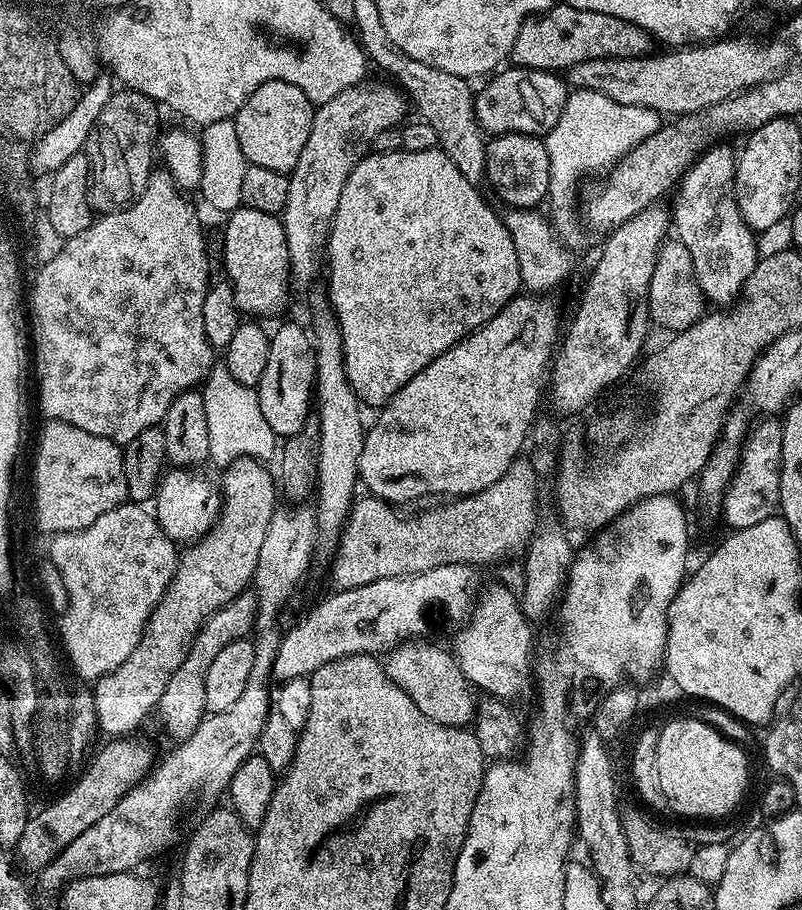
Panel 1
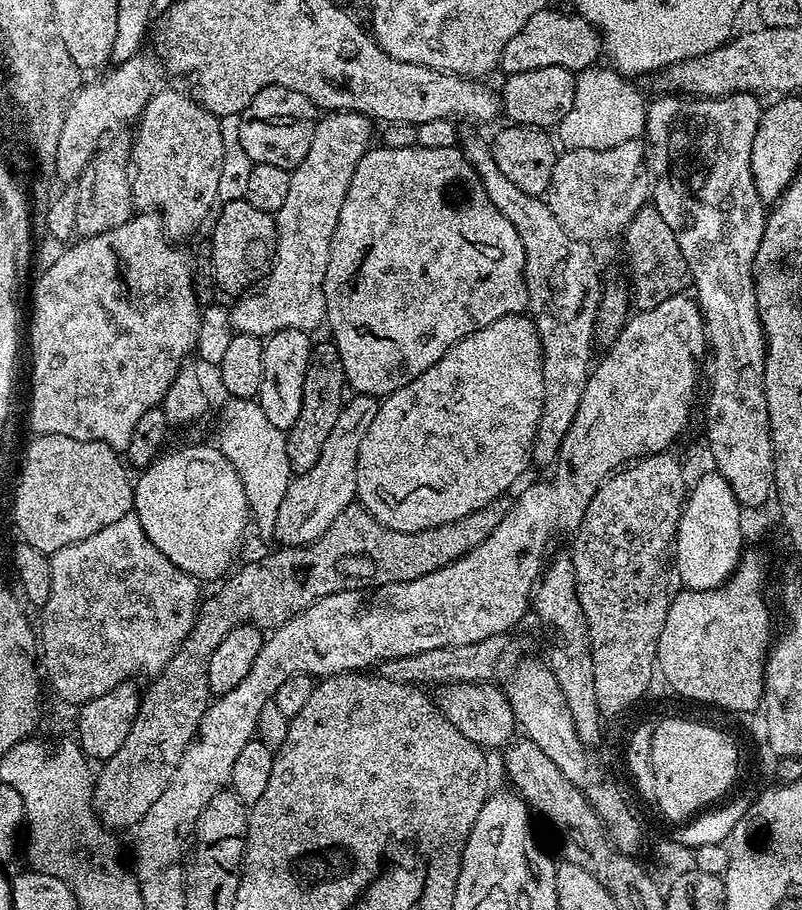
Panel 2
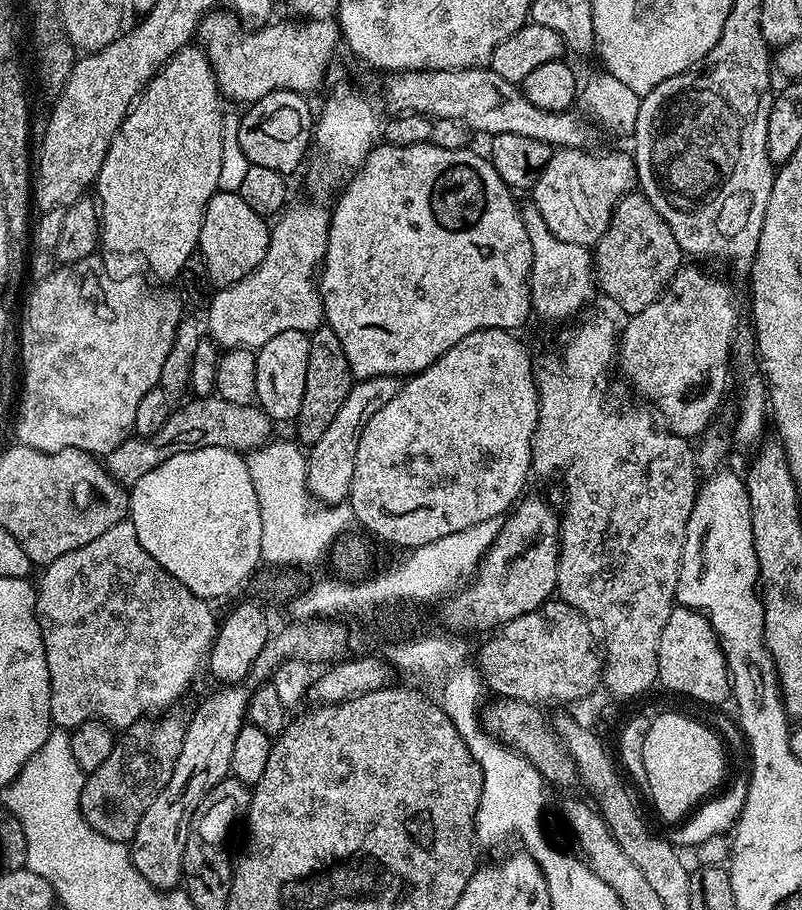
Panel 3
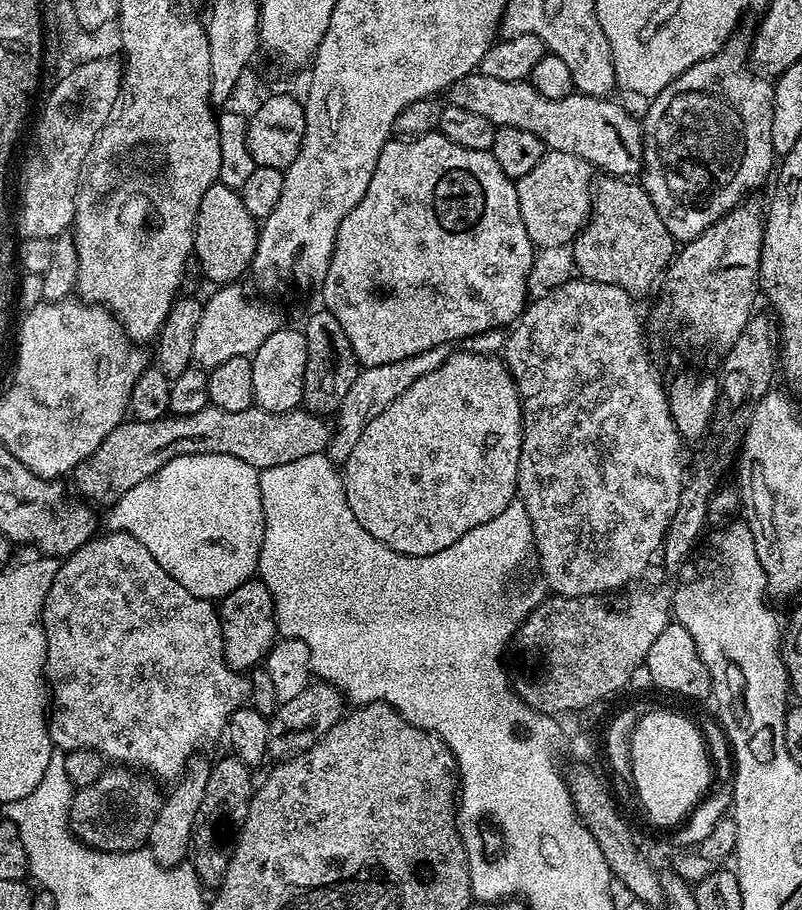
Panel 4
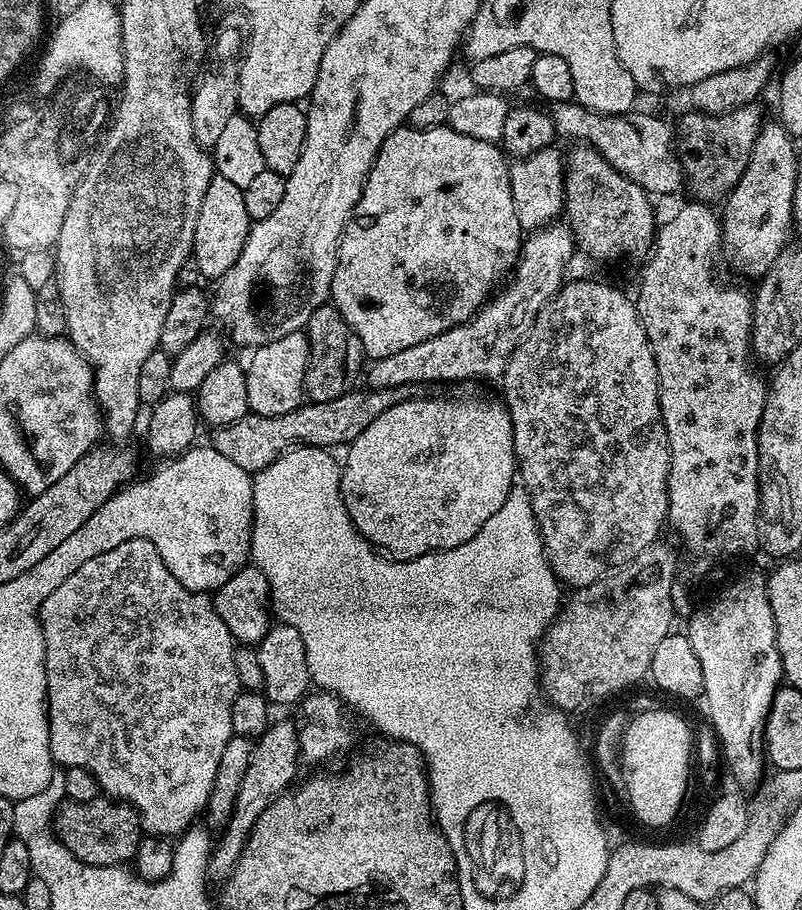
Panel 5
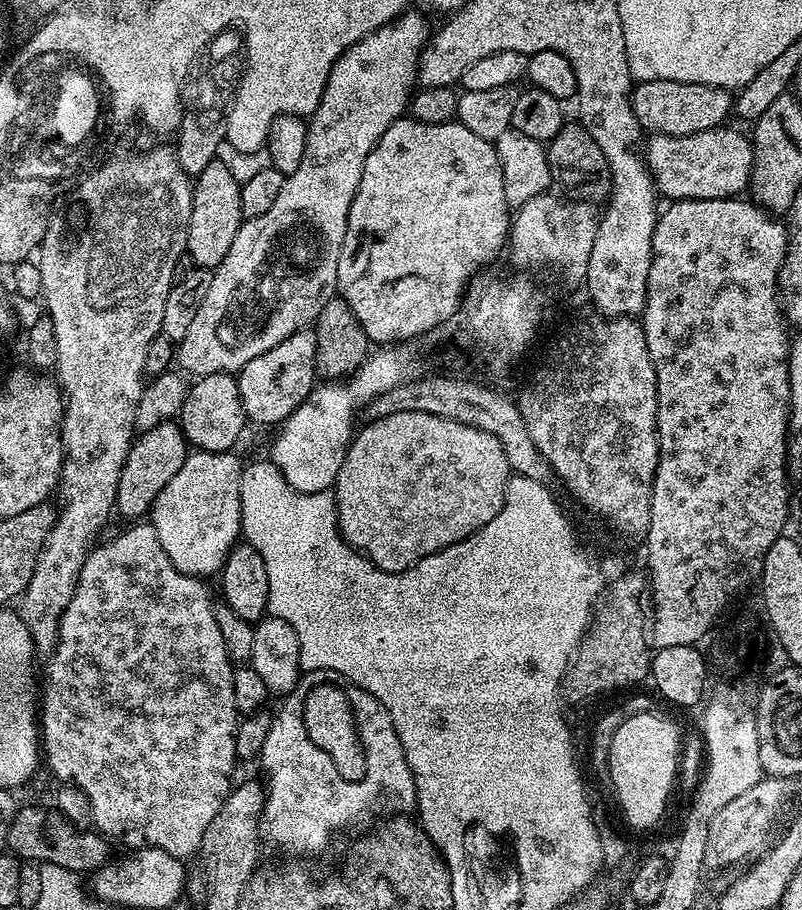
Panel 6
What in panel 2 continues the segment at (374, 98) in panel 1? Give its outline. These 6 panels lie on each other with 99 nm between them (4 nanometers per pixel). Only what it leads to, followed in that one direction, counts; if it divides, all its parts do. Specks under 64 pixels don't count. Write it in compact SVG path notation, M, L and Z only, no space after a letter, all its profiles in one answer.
M328 112L316 122L314 142L306 158L291 169L290 191L276 217L276 252L272 268L255 290L231 305L232 327L236 332L267 338L278 330L293 328L311 333L326 320L326 262L330 262L330 242L338 226L342 202L358 162L374 140L373 121L360 112Z

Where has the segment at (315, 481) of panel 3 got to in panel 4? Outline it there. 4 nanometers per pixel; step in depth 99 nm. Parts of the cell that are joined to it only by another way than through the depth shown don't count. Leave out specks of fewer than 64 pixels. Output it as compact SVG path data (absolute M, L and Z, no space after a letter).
M443 344L434 346L434 350L422 350L422 354L402 358L402 362L386 362L386 366L361 367L340 408L335 412L332 441L328 444L327 455L336 462L347 460L350 450L354 450L355 444L358 443L358 438L362 438L362 430L369 419L378 415L388 401L398 398L398 394L404 393L413 382L418 382L422 374L430 374L430 370L442 366L442 362L446 362L449 355L449 345Z

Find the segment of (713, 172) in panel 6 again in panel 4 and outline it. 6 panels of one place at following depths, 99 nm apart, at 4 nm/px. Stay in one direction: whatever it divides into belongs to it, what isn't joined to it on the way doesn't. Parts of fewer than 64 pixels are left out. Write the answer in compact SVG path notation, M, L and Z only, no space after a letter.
M479 70L472 73L470 76L464 76L458 82L454 82L450 89L450 103L454 106L462 106L462 110L470 110L474 114L482 114L482 118L486 118L491 124L497 128L517 128L518 130L530 130L530 134L538 134L538 138L542 138L545 149L561 152L562 154L574 154L574 158L582 158L587 164L592 165L593 169L599 170L601 173L610 176L619 176L621 178L632 178L641 171L644 163L644 129L641 121L636 120L623 108L620 104L615 104L615 99L606 96L587 96L581 92L573 91L566 98L546 98L546 94L538 94L538 90L531 82L519 80L518 82L502 82L498 78L486 78Z

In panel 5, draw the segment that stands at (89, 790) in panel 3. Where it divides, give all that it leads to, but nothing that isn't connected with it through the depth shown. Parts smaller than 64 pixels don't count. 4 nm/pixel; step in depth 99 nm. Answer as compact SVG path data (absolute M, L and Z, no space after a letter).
M111 798L86 802L65 799L54 813L52 831L62 846L74 854L74 858L90 866L127 865L135 857L142 839L140 817L136 809Z

